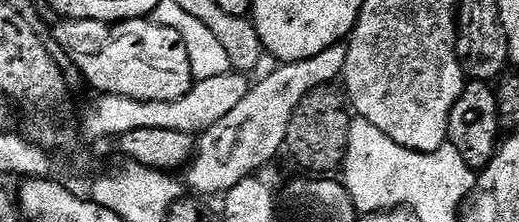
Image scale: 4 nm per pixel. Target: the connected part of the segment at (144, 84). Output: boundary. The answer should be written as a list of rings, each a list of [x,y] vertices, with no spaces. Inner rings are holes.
[[[71,19],[57,20],[57,25],[51,26],[50,35],[62,47],[62,51],[66,51],[66,55],[70,55],[72,62],[78,67],[83,80],[94,88],[100,89],[101,94],[117,93],[119,97],[133,97],[139,101],[173,101],[175,97],[186,95],[192,90],[194,78],[192,76],[192,68],[190,67],[190,59],[186,55],[186,43],[182,39],[182,35],[178,35],[178,31],[174,31],[165,25],[159,25],[157,21],[151,19],[137,19],[134,21],[118,21],[112,24],[106,21],[74,21]]]

